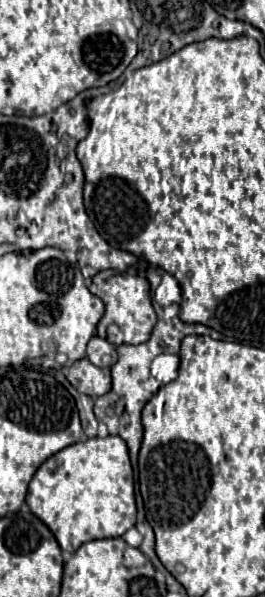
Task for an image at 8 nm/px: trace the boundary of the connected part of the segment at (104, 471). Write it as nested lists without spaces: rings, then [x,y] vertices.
[[[92,437],[74,443],[44,461],[28,485],[26,505],[54,533],[58,545],[74,553],[82,543],[120,537],[136,523],[134,477],[122,437]]]

